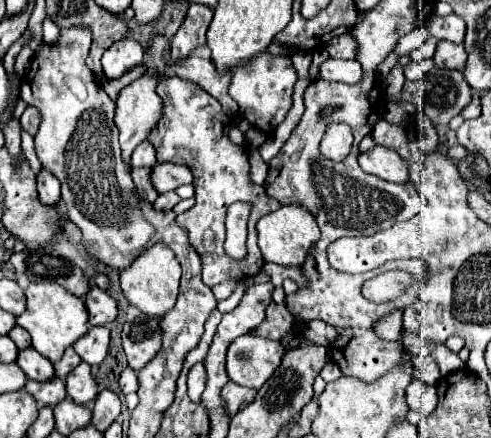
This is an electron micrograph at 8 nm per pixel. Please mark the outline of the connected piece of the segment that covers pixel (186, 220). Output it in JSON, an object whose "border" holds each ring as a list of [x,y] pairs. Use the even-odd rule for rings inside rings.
{"border":[[[179,76],[163,78],[157,86],[159,96],[163,98],[163,116],[159,124],[151,130],[149,142],[153,142],[157,150],[159,162],[179,162],[187,164],[195,176],[195,206],[177,216],[177,222],[189,230],[189,244],[197,250],[203,264],[203,282],[207,286],[221,284],[225,280],[243,280],[255,276],[263,270],[265,262],[261,252],[257,250],[257,230],[255,224],[261,216],[275,212],[281,204],[275,198],[265,194],[265,186],[253,184],[249,178],[249,150],[245,146],[237,146],[229,140],[229,130],[233,126],[231,118],[221,110],[219,100],[207,94],[201,86],[183,80]],[[233,202],[253,202],[251,218],[249,218],[249,238],[247,248],[249,254],[245,260],[231,260],[223,252],[225,242],[225,214],[227,206]]]}

